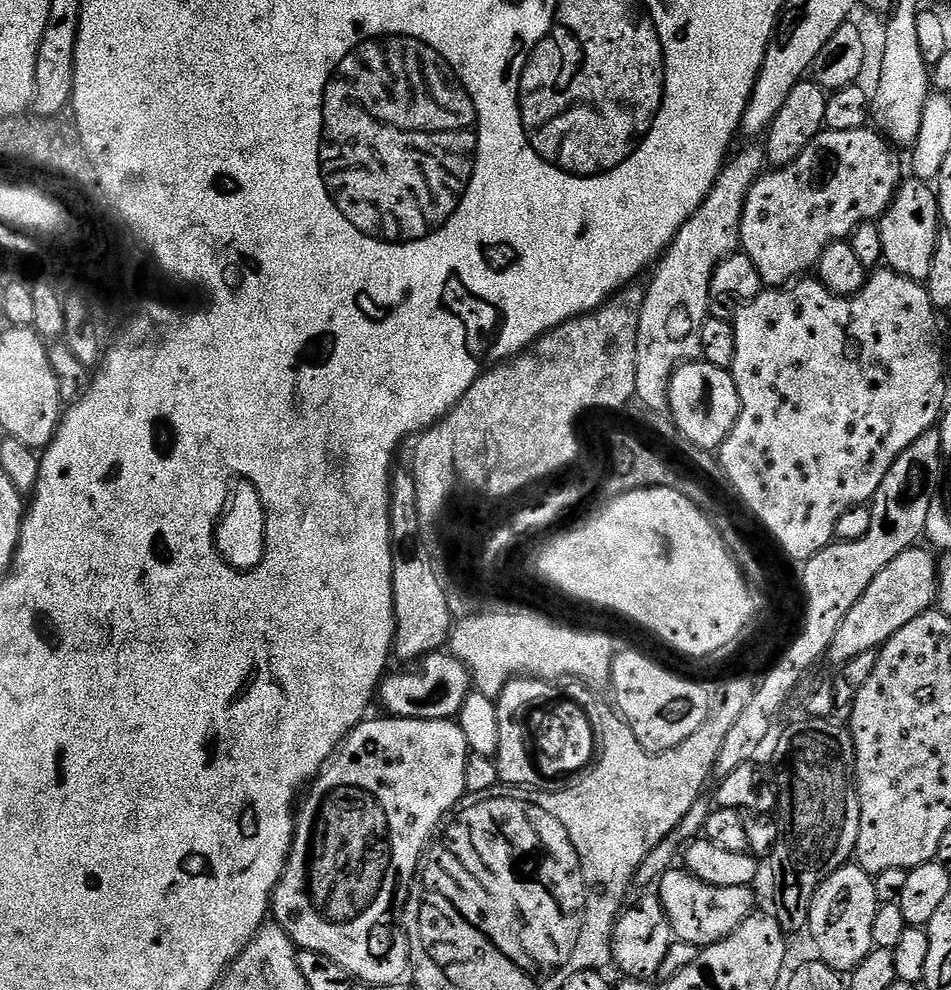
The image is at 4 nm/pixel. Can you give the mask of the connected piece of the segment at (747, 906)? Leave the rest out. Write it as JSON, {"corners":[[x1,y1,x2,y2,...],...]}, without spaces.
{"corners":[[673,866,660,877,658,895,670,918,673,937,682,943,709,948,725,940,748,916,757,911,756,896,751,887,710,886,680,866]]}

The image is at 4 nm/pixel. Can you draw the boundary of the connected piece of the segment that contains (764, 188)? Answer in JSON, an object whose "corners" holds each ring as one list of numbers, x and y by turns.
{"corners":[[868,126,837,132,821,130,794,162,773,167,756,179,742,210,740,247,743,255,749,256,754,266,758,266,765,286,783,288,801,279,819,265,826,246,848,240,859,224,879,221,902,183,900,164,892,151,893,145]]}

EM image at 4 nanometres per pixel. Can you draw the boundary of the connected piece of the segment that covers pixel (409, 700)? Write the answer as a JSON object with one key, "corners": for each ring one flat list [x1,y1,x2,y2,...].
{"corners":[[441,650,431,652,429,656,423,656,405,668,408,668,405,672,394,673,395,671,393,671,380,681,378,700,379,703,384,703,385,713,388,716,401,716,407,720,451,720,459,717,462,702,466,702,468,695,474,691,472,675,468,673,467,666,459,658]]}

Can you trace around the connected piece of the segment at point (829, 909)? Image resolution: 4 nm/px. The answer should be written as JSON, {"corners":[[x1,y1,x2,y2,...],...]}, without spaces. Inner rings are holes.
{"corners":[[849,862,845,864,843,868,839,868,834,874,830,874,830,878,826,878,826,882,822,882,822,886,818,886,818,890,816,891,816,893,814,894,814,898,810,902,810,914,808,915,808,926,806,932,807,935,812,935,813,942,816,943,817,948,820,950,820,952,818,952,819,959,823,960,826,966,830,966,835,972,839,972,841,974,850,974,851,972,853,972,854,969,856,969,856,967,858,967,858,965,860,965,860,963,862,962,862,958,866,958,867,956,869,956,869,954,871,954,874,947,872,939,874,938,874,914,876,913,877,907,878,905,876,902,876,881,875,879,873,879,873,877,868,875,868,872,866,870,862,870,860,868,860,865,855,862]]}

